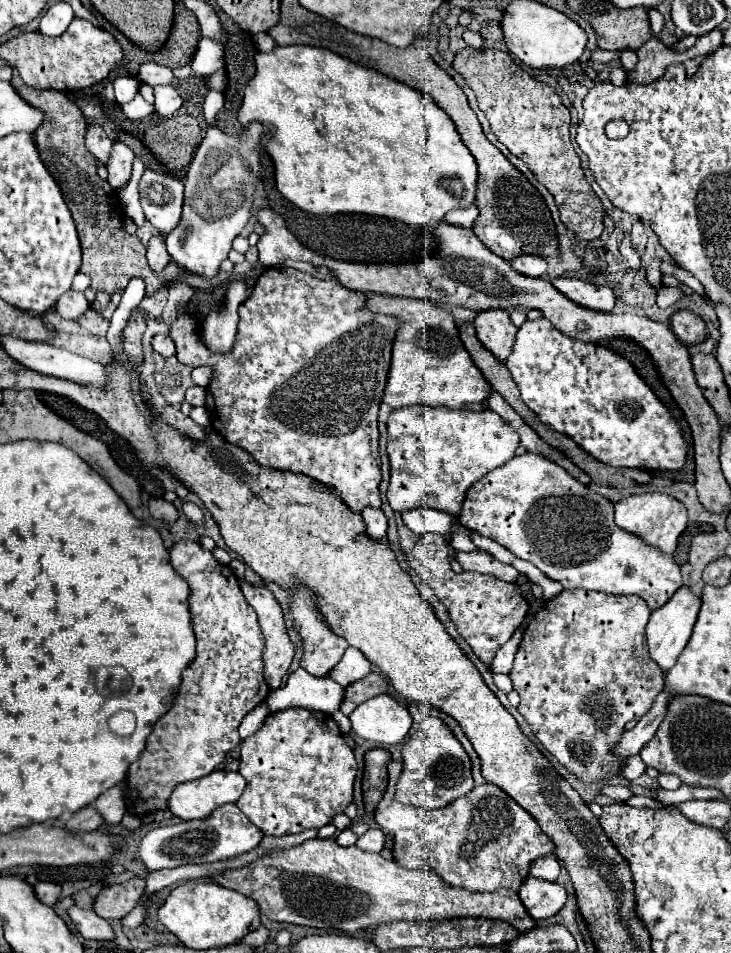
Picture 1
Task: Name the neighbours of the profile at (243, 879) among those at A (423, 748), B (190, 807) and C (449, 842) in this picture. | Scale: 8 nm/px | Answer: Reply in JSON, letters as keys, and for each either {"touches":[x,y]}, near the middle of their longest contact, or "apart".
{"A":"apart","B":"apart","C":{"touches":[450,883]}}

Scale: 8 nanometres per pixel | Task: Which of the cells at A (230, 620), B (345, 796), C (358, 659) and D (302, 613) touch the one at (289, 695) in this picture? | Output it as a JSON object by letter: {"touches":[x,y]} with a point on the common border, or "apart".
{"A":{"touches":[267,697]},"B":{"touches":[302,708]},"C":{"touches":[335,681]},"D":{"touches":[311,673]}}

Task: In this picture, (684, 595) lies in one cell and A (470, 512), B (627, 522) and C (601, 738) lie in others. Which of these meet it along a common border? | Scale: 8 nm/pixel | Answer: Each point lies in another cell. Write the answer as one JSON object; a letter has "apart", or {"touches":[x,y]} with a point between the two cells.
{"A":{"touches":[667,600]},"B":"apart","C":{"touches":[647,646]}}

